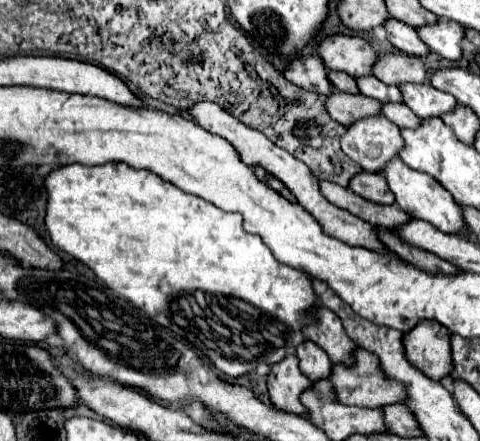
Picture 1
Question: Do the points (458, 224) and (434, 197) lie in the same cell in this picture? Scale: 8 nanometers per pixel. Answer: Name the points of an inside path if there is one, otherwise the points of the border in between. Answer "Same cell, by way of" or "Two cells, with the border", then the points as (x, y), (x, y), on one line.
Same cell, by way of (451, 215)

